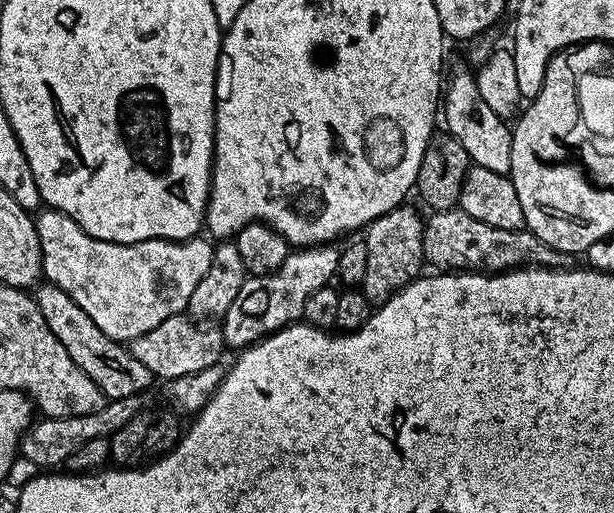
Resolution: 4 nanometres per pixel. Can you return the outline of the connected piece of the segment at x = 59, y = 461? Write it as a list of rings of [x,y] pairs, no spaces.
[[[132,396],[131,398],[119,398],[118,400],[110,400],[106,402],[102,408],[95,410],[95,414],[79,414],[78,416],[68,416],[67,418],[51,418],[46,416],[38,419],[36,422],[30,423],[29,429],[21,435],[19,445],[19,456],[23,461],[34,464],[37,470],[57,470],[64,465],[67,458],[71,458],[71,454],[75,454],[75,450],[79,450],[79,446],[83,446],[83,442],[91,442],[91,438],[108,438],[114,436],[119,430],[123,430],[123,426],[127,426],[127,422],[131,422],[131,418],[135,418],[135,414],[139,414],[143,407],[141,396]]]

